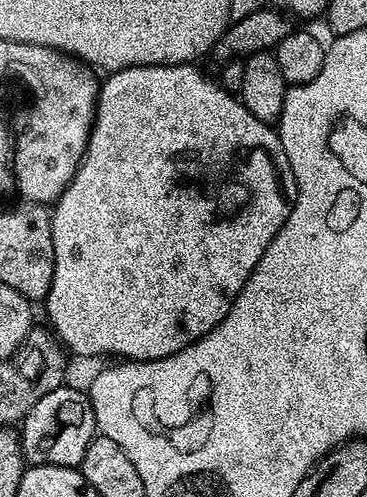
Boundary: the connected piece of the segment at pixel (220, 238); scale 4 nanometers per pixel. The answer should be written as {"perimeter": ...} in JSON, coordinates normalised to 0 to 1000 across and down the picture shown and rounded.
{"perimeter":[[[515,125],[469,133],[365,133],[300,143],[278,159],[259,213],[259,252],[248,256],[226,328],[134,431],[144,475],[144,571],[123,602],[128,640],[150,678],[196,714],[270,720],[278,712],[327,712],[322,718],[335,724],[403,728],[471,716],[523,696],[619,642],[640,600],[668,579],[678,555],[804,416],[815,372],[804,366],[798,338],[787,338],[787,314],[777,314],[757,260],[741,247],[700,241],[700,233],[668,217],[659,197],[589,159],[586,167],[569,151],[550,149],[542,137]]]}

